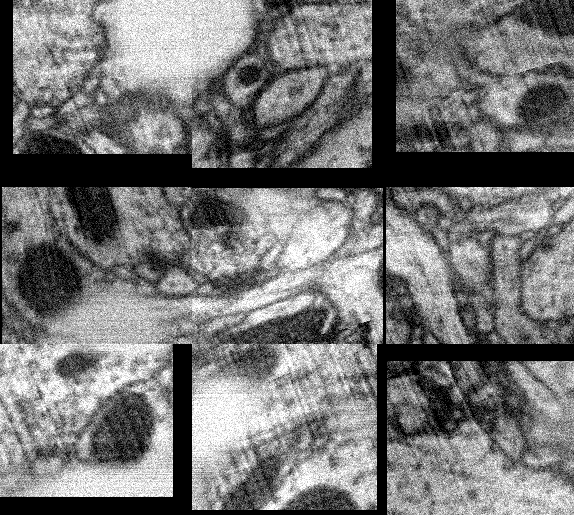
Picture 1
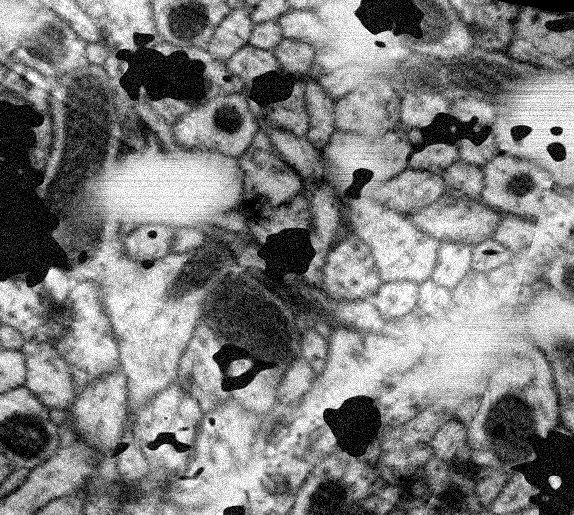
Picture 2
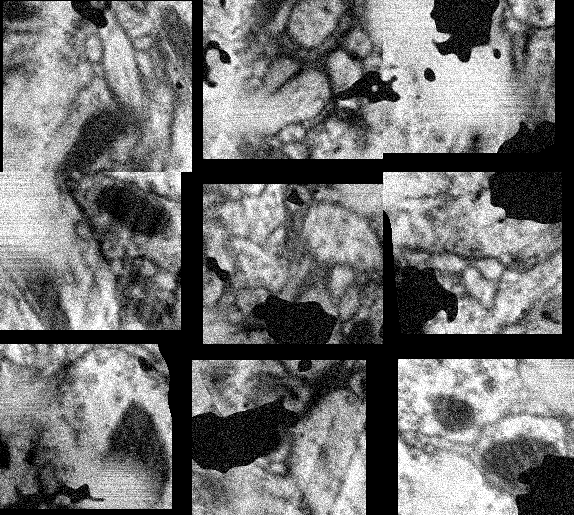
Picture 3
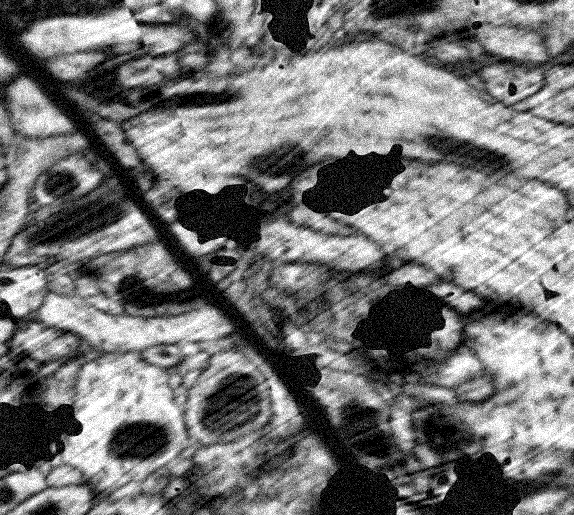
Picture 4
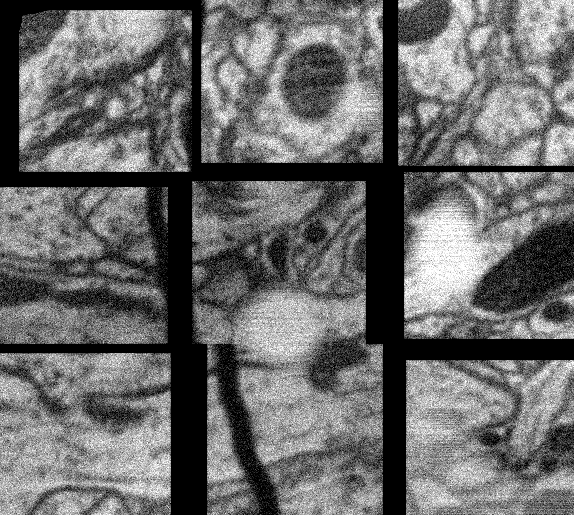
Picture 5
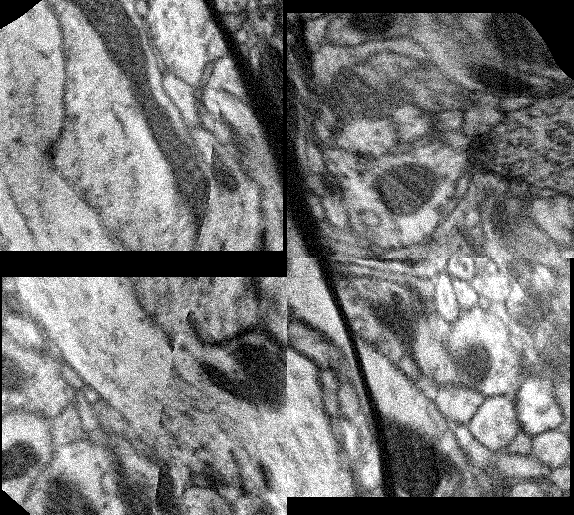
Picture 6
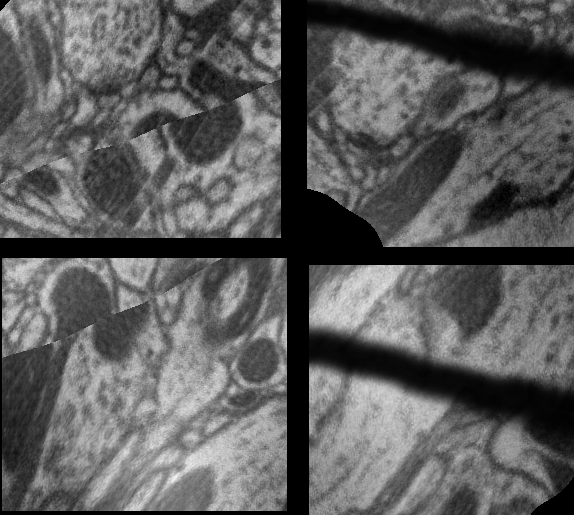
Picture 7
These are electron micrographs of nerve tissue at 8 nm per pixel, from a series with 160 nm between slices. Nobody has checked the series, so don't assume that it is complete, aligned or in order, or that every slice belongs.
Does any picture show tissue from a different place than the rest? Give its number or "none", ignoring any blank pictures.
2

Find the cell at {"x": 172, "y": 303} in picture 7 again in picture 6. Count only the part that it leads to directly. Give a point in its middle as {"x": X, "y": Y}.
{"x": 463, "y": 405}

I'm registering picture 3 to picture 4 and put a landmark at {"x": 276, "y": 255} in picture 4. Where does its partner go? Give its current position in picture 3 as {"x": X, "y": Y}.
{"x": 111, "y": 87}

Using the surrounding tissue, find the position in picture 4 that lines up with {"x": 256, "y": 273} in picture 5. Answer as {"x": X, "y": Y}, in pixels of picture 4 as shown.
{"x": 281, "y": 252}

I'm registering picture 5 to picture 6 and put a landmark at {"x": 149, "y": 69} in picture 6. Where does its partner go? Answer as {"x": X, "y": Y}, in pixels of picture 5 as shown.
{"x": 44, "y": 280}

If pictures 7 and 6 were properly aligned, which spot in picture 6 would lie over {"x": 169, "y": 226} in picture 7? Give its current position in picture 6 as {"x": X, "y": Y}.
{"x": 317, "y": 151}

